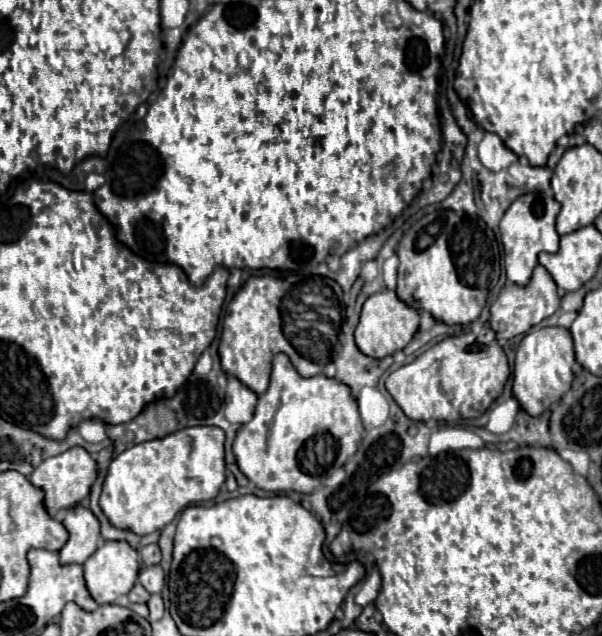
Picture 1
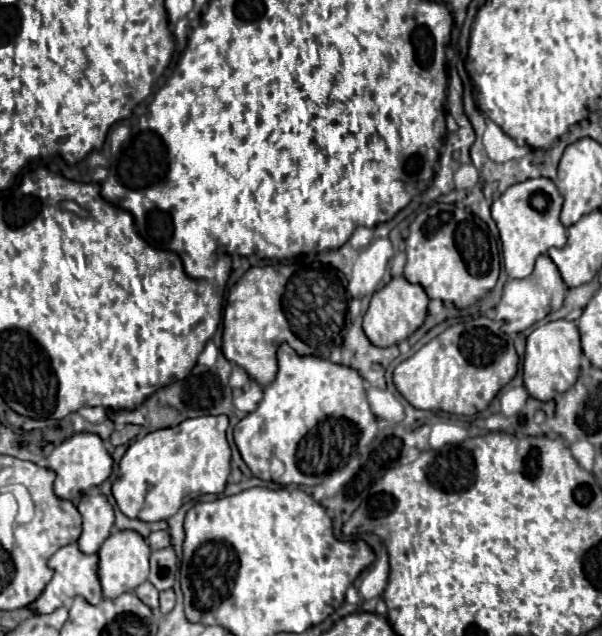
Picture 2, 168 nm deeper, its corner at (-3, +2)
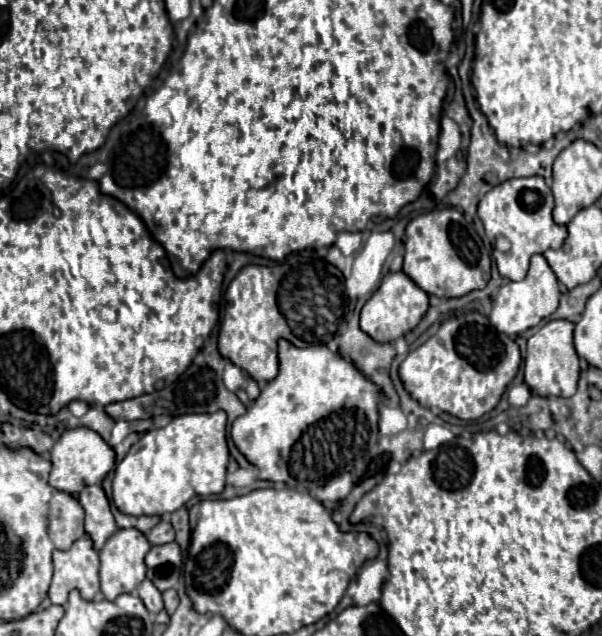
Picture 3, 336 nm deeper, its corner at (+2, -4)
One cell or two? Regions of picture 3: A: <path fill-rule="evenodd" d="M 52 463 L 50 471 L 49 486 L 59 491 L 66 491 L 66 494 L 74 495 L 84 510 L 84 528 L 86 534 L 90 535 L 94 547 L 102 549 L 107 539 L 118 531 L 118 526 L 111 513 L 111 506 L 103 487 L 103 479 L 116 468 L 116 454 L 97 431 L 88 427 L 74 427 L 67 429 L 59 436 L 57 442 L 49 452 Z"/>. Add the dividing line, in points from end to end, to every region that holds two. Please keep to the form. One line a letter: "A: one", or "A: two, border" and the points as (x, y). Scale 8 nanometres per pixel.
A: two, border (100, 484), (88, 484), (77, 496)

